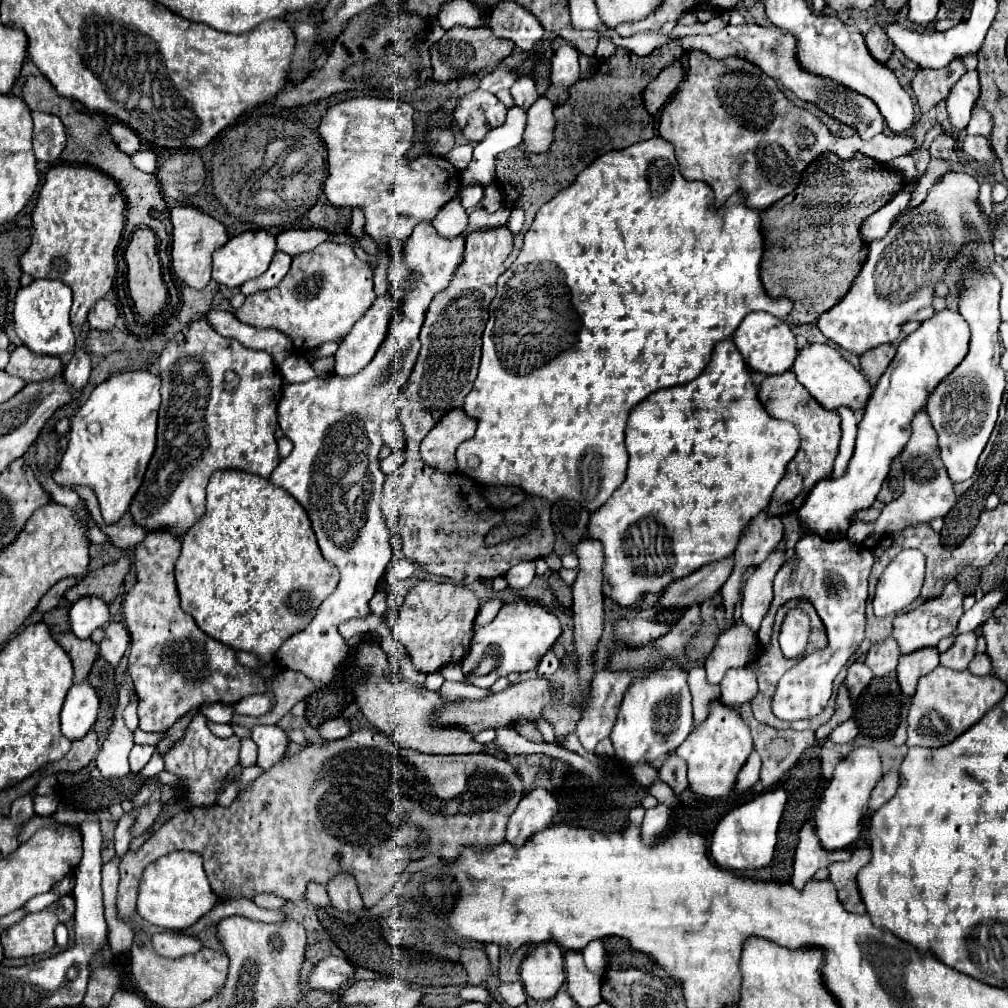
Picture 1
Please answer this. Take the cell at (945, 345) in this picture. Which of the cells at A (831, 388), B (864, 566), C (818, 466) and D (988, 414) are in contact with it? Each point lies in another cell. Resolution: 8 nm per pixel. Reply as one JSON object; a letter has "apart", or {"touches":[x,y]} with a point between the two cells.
{"A":{"touches":[869,398]},"B":{"touches":[822,537]},"C":{"touches":[811,490]},"D":{"touches":[959,362]}}

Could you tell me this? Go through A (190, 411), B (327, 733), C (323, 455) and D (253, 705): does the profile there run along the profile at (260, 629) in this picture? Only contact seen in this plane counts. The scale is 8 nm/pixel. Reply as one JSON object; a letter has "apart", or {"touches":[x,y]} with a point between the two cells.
{"A":{"touches":[205,492]},"B":"apart","C":{"touches":[321,555]},"D":"apart"}

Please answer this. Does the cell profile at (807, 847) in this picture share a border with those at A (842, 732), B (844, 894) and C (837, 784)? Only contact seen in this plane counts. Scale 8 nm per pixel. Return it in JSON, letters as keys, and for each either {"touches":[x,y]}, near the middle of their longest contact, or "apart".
{"A":"apart","B":{"touches":[840,860]},"C":{"touches":[820,843]}}

